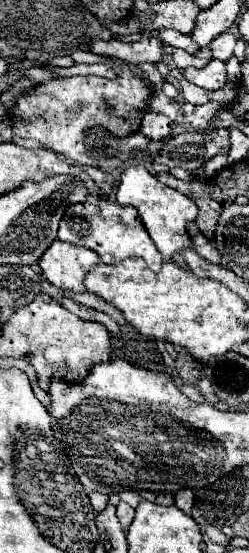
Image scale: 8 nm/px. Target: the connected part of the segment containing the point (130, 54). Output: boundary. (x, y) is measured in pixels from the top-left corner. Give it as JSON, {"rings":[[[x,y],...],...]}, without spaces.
{"rings":[[[159,37],[141,39],[135,43],[127,43],[119,39],[95,41],[95,45],[91,45],[91,53],[117,57],[129,63],[157,63],[165,55],[165,43]]]}

